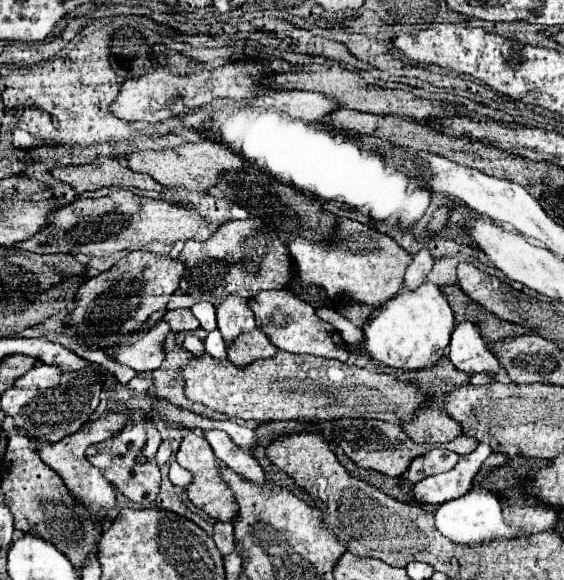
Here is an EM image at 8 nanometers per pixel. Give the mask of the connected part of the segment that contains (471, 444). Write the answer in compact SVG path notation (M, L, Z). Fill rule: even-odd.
M459 435L459 437L455 437L449 445L447 445L447 449L449 451L453 451L453 453L459 453L461 457L465 457L467 453L473 453L475 449L477 449L477 439L473 439L473 437L465 437L465 435Z

